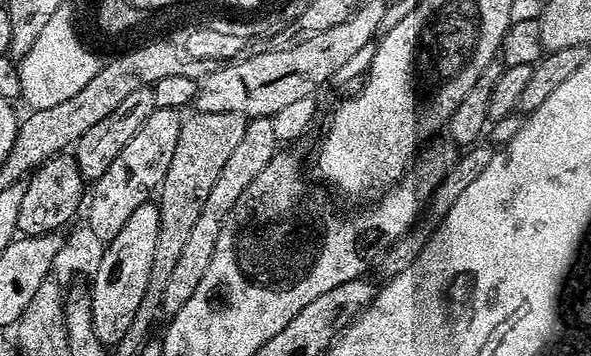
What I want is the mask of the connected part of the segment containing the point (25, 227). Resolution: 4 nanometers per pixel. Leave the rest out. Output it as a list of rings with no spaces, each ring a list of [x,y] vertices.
[[[73,153],[55,154],[53,158],[48,159],[43,166],[38,167],[29,175],[24,188],[24,201],[20,204],[18,234],[31,238],[61,231],[63,229],[61,226],[77,212],[78,205],[80,205],[80,210],[87,190],[87,179],[82,177]]]

